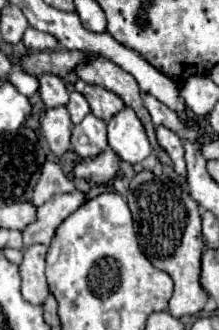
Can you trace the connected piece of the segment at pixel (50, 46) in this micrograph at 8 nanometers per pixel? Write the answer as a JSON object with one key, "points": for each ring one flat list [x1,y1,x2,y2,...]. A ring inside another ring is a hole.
{"points":[[28,28,22,40,28,50,54,50,58,46,58,40,54,36,38,32,36,28]]}

